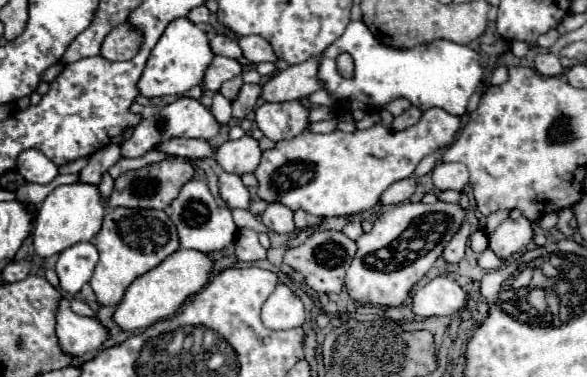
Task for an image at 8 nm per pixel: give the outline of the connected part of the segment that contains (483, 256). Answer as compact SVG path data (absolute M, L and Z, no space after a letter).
M486 249L486 251L480 253L480 257L478 257L478 265L480 265L482 269L486 269L486 271L498 269L498 267L502 267L502 263L504 263L504 259L496 257L496 255L492 253L492 249Z

